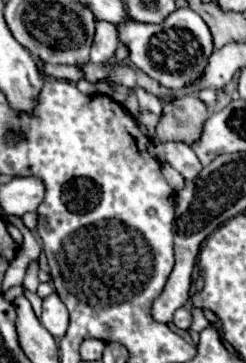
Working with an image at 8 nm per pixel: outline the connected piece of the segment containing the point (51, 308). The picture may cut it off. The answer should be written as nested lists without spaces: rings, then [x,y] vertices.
[[[52,292],[50,296],[44,298],[40,322],[42,322],[42,326],[44,326],[56,340],[60,340],[60,338],[66,334],[66,328],[68,328],[68,310],[66,310],[64,302],[60,300],[60,296],[58,296],[56,292]]]

